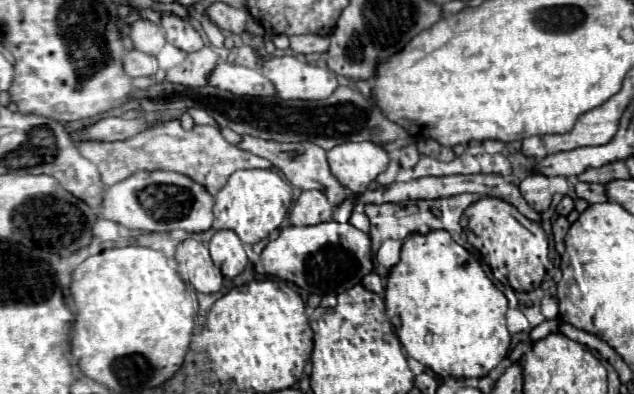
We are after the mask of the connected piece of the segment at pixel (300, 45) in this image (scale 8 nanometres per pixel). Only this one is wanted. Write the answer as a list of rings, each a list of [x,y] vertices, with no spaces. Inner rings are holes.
[[[306,34],[306,36],[290,36],[290,50],[294,54],[310,54],[318,52],[324,54],[328,50],[328,36],[316,36],[316,34]]]

